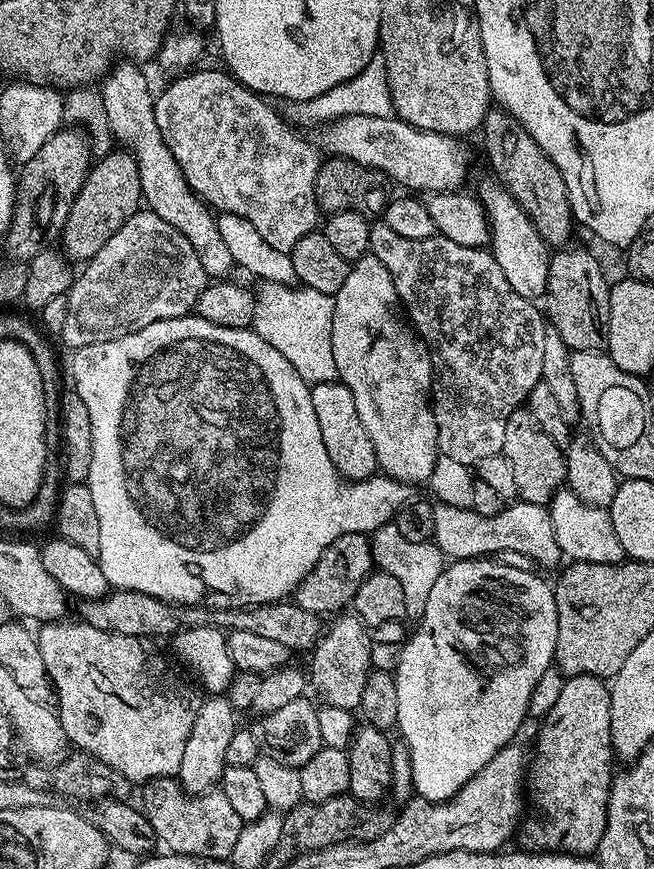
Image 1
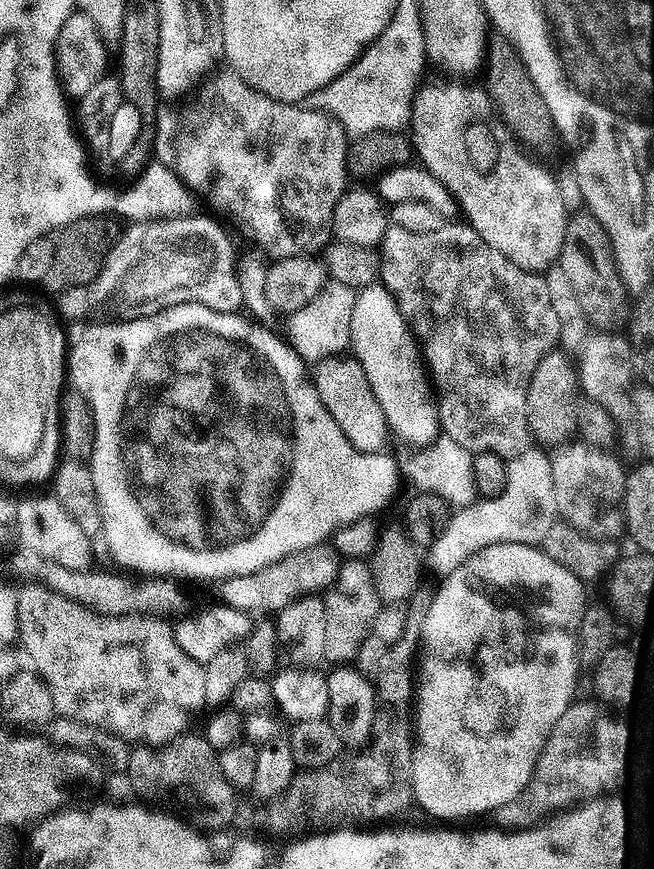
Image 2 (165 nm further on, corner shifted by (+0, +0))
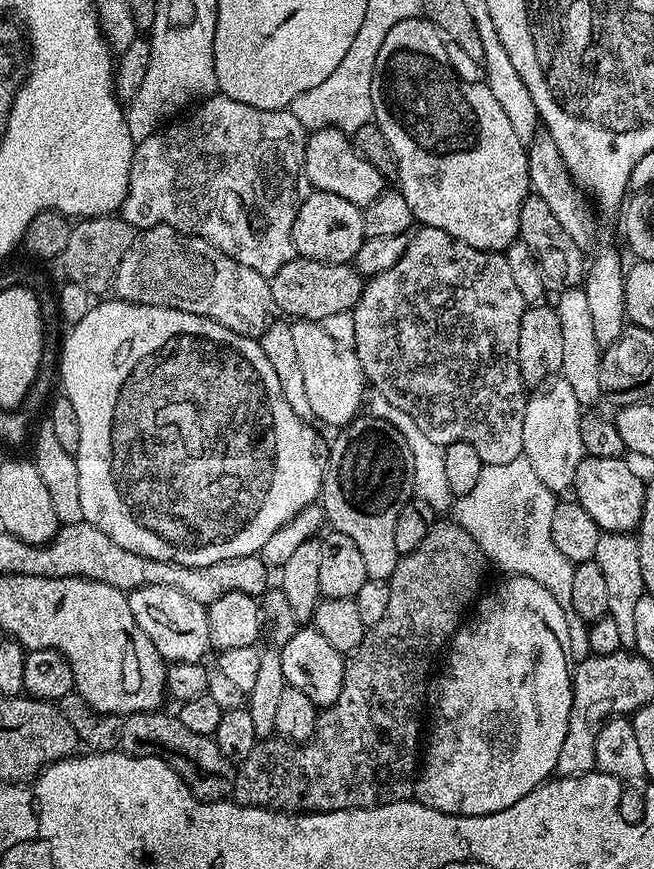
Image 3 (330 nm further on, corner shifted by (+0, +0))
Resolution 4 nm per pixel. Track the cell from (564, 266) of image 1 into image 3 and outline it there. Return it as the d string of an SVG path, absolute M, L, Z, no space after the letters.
M530 194L522 202L520 211L520 235L519 243L526 245L530 254L534 254L534 262L538 266L538 274L542 274L542 286L549 293L559 294L568 288L579 288L584 283L586 275L585 249L578 247L574 238L566 234L562 228L562 222L554 218L550 206L542 202L542 198Z

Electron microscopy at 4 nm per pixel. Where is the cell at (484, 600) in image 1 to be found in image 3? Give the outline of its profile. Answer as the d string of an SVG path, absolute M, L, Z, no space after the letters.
M509 575L493 592L486 592L475 601L474 611L457 628L447 645L448 661L444 664L444 673L437 680L435 677L434 691L430 696L432 729L429 732L427 729L426 732L426 743L422 748L422 767L419 769L418 779L415 781L415 799L426 806L437 808L439 812L455 816L485 816L494 814L498 810L506 810L506 806L514 806L514 802L518 802L518 798L526 798L526 794L530 794L538 785L549 779L556 772L556 763L558 754L562 750L562 742L566 742L566 730L572 709L573 669L570 667L568 649L562 639L568 635L569 613L566 611L565 605L558 603L554 594L550 594L550 590L546 590L546 586L534 582L534 578L525 576Z

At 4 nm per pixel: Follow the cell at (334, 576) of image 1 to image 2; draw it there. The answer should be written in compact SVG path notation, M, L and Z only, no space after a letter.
M317 546L301 552L291 552L289 556L284 556L278 562L263 567L262 570L223 580L217 585L219 596L217 599L223 605L247 612L251 616L270 616L281 612L299 596L323 593L332 583L336 572L334 568L336 564L338 565L337 553L325 550L325 547Z

